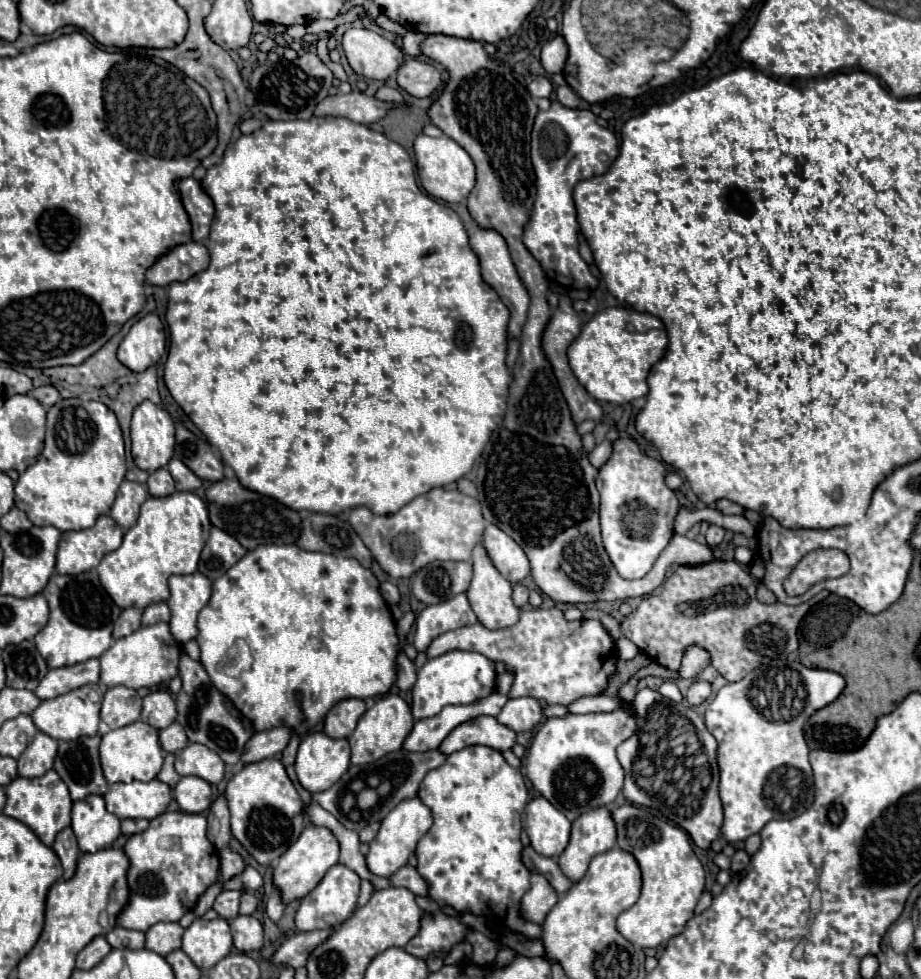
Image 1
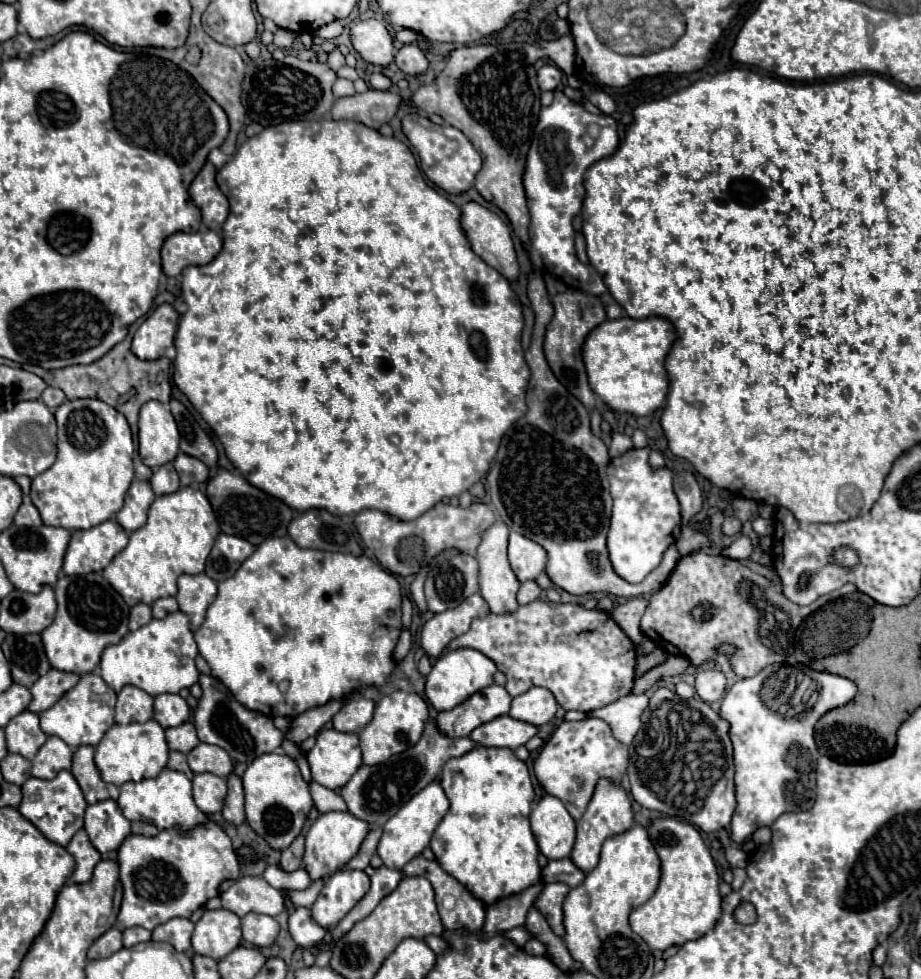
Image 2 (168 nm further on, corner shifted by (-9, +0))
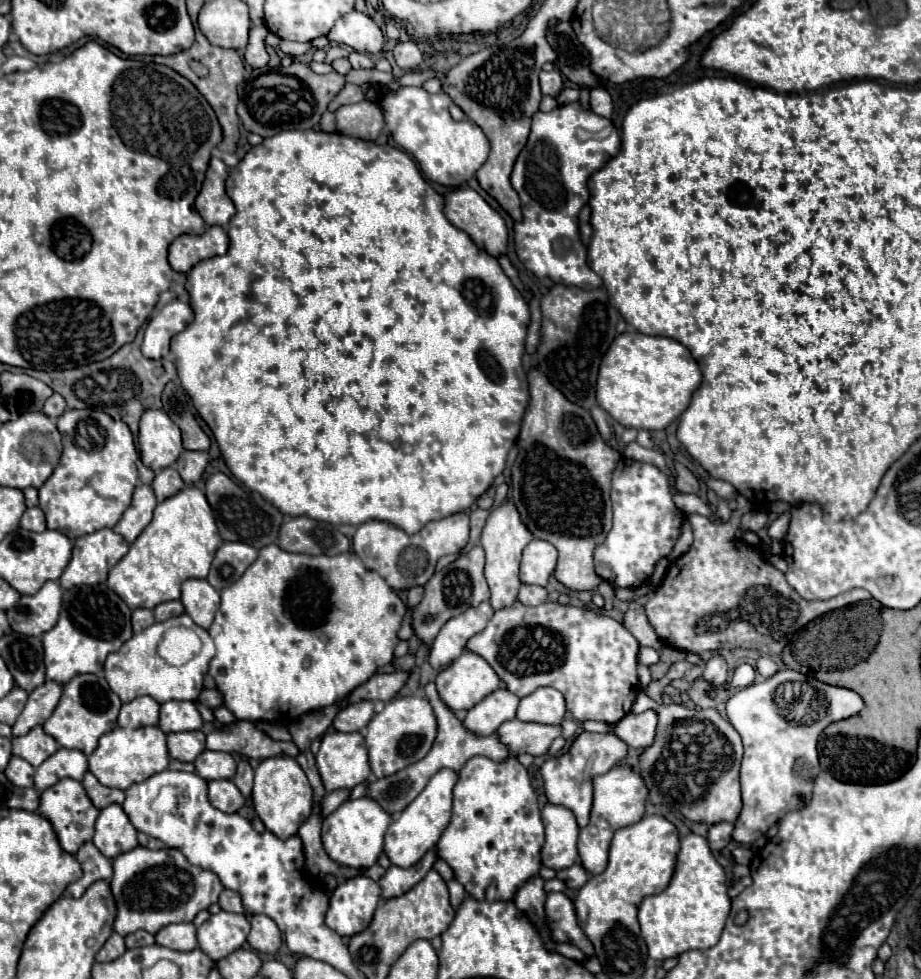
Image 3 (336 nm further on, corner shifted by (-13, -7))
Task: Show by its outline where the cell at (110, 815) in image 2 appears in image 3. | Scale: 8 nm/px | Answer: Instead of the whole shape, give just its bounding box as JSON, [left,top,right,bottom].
[93,804,137,858]

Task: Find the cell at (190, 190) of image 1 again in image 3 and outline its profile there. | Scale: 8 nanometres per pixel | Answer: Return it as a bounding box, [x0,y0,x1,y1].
[195,156,235,226]

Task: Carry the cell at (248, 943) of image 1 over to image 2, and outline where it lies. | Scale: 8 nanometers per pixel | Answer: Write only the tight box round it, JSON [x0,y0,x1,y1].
[241,913,279,947]

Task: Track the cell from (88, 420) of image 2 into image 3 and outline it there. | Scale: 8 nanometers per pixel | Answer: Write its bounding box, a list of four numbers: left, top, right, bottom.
[39,408,139,540]

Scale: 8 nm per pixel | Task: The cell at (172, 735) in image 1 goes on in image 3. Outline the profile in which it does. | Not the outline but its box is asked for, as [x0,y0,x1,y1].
[167,730,205,762]

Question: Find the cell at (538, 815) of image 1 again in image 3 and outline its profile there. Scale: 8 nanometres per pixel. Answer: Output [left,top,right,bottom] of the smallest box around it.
[541,804,579,870]

